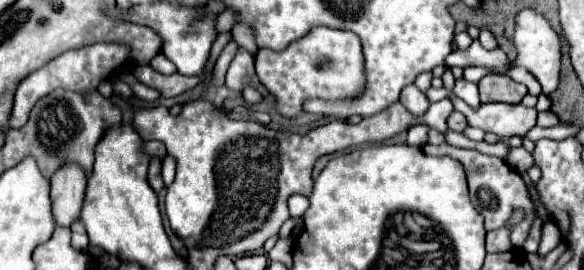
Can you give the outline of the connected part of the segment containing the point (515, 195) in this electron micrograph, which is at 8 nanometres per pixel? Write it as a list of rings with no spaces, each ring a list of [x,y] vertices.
[[[426,144],[424,146],[424,152],[428,156],[450,156],[454,160],[458,160],[464,170],[466,170],[466,176],[468,176],[468,188],[470,188],[470,198],[472,198],[472,204],[476,206],[476,210],[484,216],[486,220],[486,230],[496,230],[496,228],[502,228],[510,214],[516,210],[516,208],[524,208],[526,210],[526,220],[520,222],[514,230],[512,230],[512,246],[514,248],[522,248],[522,244],[526,242],[528,238],[528,232],[532,228],[532,222],[536,218],[536,210],[534,210],[534,202],[528,194],[528,188],[524,184],[524,180],[520,178],[520,174],[516,170],[510,170],[510,166],[500,160],[500,158],[494,158],[494,156],[486,156],[486,154],[480,154],[478,150],[464,150],[464,148],[454,148],[454,146],[448,146],[448,144],[442,144],[442,146],[432,146],[432,144]]]

